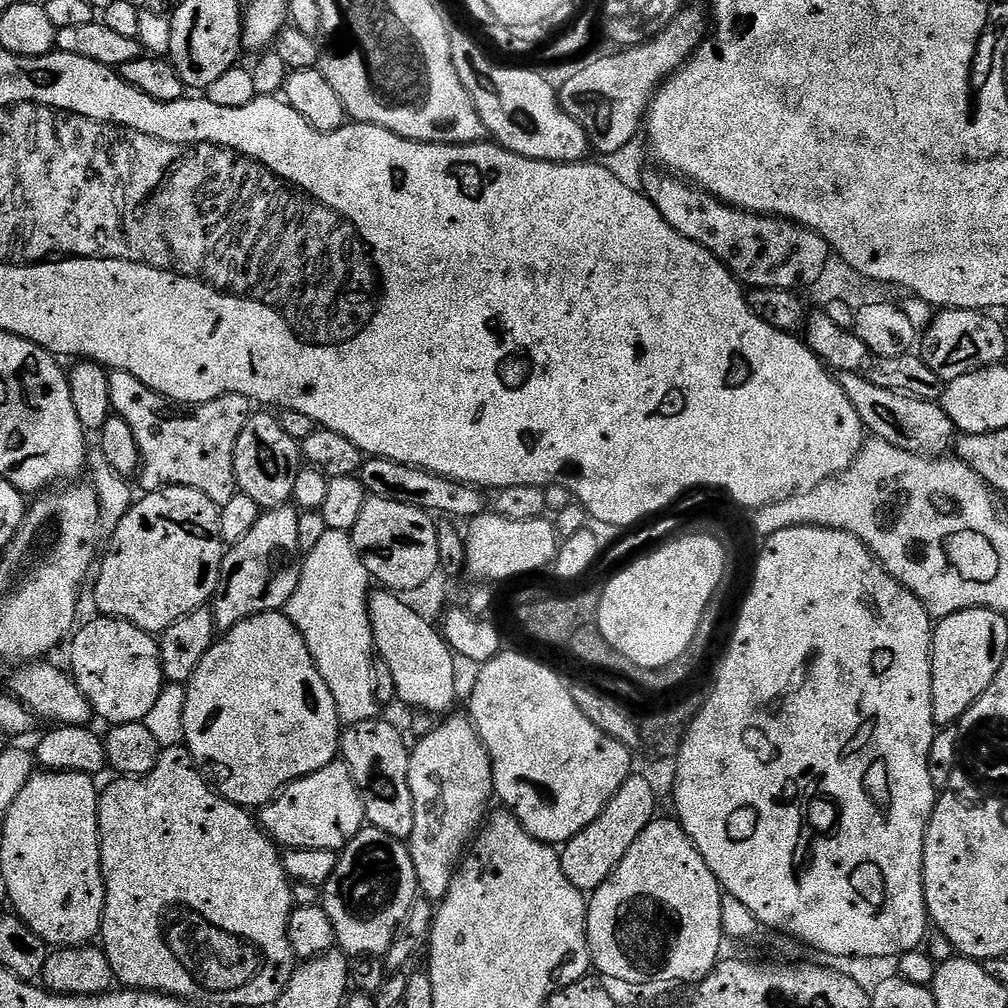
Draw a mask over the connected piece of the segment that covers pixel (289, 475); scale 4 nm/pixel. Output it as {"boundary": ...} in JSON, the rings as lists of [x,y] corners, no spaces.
{"boundary":[[[249,416],[234,450],[237,489],[261,510],[283,508],[291,501],[294,482],[302,467],[301,445],[272,416]]]}

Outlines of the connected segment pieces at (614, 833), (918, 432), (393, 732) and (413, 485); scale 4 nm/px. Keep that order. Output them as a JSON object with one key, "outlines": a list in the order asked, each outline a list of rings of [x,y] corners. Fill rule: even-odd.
{"outlines":[[[[629,775],[625,782],[614,794],[614,798],[598,816],[586,828],[563,845],[560,852],[560,865],[566,874],[566,878],[578,891],[591,894],[606,882],[606,878],[626,858],[626,850],[638,842],[638,834],[646,830],[646,826],[652,823],[656,812],[656,792],[652,784],[644,776]]],[[[841,372],[838,379],[858,418],[875,439],[890,442],[890,446],[898,446],[898,450],[915,456],[929,458],[943,457],[947,453],[944,451],[953,447],[957,431],[939,403],[914,400],[910,396],[899,396],[896,392],[882,390],[874,386],[864,374]]],[[[383,718],[367,720],[343,729],[340,737],[340,752],[343,763],[352,769],[352,777],[364,800],[364,818],[371,827],[390,834],[395,840],[411,841],[414,830],[414,798],[410,794],[408,775],[410,774],[410,748],[404,745],[404,736]]],[[[365,459],[358,471],[358,479],[369,497],[386,502],[402,502],[415,508],[422,508],[429,514],[441,512],[444,518],[471,522],[476,517],[485,515],[486,512],[483,491],[465,484],[455,484],[444,476],[435,476],[432,472],[426,472],[421,468],[409,468],[404,464],[396,464],[393,460]]]]}

